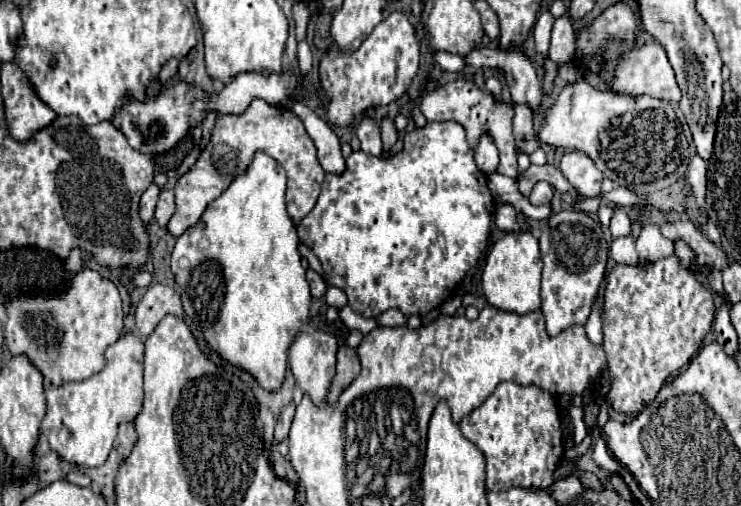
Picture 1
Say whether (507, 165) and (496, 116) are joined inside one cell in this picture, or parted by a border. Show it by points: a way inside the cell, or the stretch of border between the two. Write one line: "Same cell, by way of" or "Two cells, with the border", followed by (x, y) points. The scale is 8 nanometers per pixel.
Same cell, by way of (509, 159)

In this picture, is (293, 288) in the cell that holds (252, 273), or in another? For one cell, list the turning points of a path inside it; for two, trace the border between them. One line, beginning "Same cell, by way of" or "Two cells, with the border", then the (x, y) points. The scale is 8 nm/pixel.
Same cell, by way of (279, 290), (291, 284)

